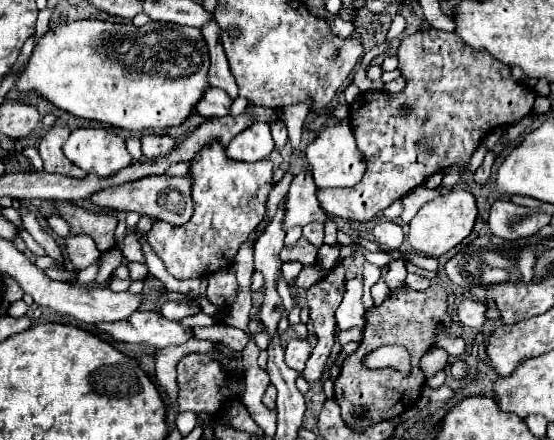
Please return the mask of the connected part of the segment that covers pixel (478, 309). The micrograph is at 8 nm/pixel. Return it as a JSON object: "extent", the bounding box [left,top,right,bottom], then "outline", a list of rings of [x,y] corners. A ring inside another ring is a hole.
{"extent":[457,301,485,329],"outline":[[[461,301],[457,307],[457,319],[465,327],[479,329],[485,323],[485,305],[479,301]]]}

